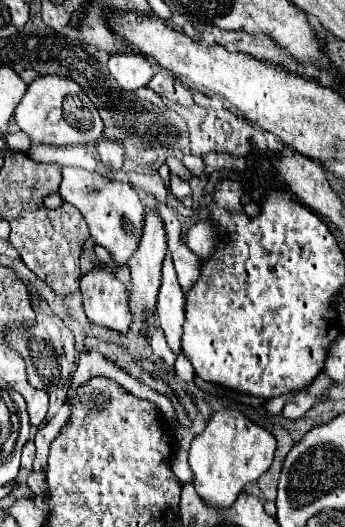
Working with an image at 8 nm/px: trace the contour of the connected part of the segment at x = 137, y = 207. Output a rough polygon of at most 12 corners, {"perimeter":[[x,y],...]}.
{"perimeter":[[65,166],[59,194],[117,268],[135,254],[145,206],[127,182]]}

